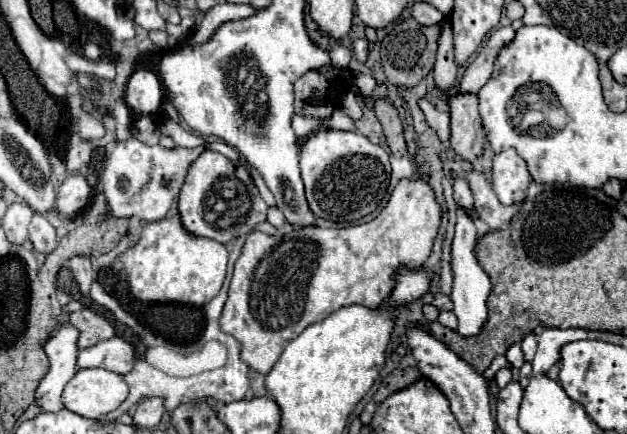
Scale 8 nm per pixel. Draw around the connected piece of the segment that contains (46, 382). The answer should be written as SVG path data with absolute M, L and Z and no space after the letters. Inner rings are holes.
M62 318L62 320L58 320L54 332L40 344L42 350L46 352L48 360L50 360L50 370L38 386L38 406L42 406L44 412L60 412L64 408L62 392L64 392L66 384L78 372L78 350L80 350L78 348L78 338L80 338L80 330L68 318Z

